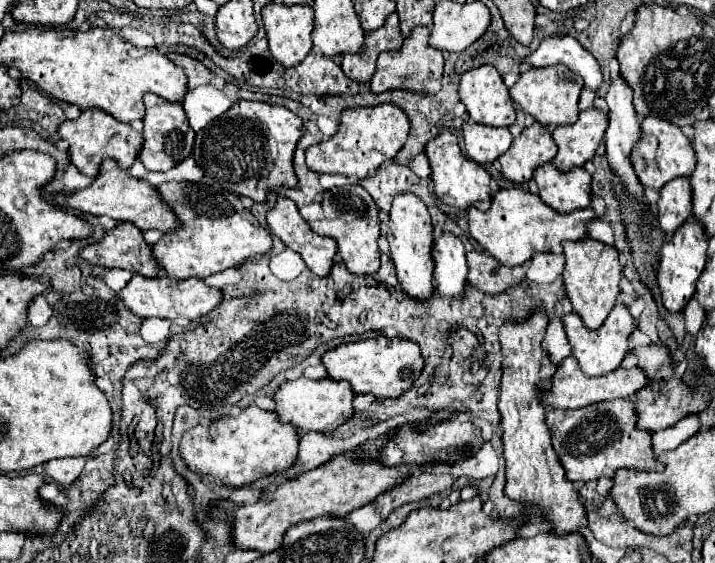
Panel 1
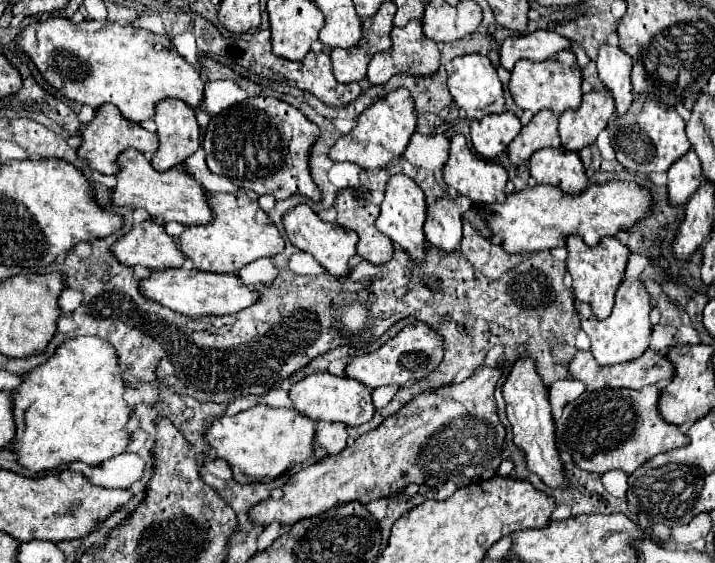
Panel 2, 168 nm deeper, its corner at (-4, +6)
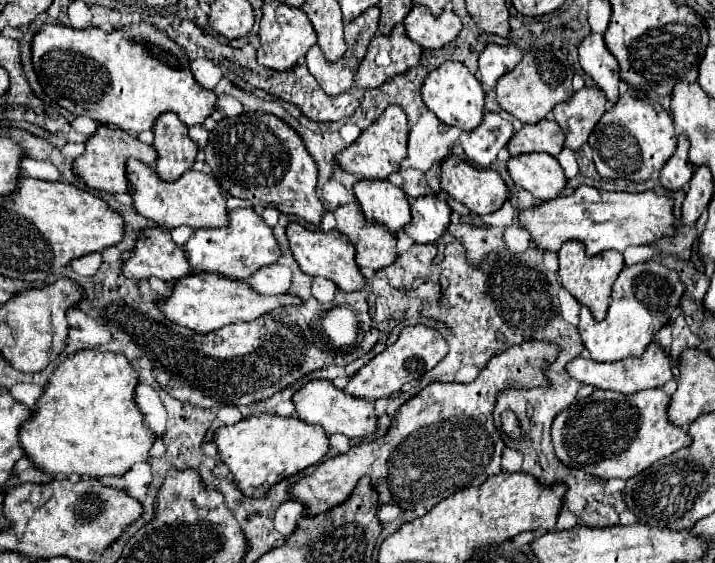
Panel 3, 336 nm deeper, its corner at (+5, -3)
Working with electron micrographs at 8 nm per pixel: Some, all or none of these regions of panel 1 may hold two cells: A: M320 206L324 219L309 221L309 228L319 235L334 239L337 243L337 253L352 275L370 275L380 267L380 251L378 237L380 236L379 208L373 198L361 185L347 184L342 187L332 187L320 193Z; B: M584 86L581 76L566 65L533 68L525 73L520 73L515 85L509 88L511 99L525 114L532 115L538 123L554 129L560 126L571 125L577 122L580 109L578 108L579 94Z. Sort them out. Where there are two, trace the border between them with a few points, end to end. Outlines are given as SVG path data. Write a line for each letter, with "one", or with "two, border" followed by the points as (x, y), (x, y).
A: one
B: one

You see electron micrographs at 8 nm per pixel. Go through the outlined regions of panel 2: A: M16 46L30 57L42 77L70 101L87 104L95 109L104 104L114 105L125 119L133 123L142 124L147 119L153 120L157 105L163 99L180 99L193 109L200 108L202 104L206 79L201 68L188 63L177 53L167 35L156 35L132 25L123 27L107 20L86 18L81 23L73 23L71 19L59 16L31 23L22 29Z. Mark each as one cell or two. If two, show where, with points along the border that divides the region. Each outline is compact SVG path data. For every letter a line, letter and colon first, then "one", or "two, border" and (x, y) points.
A: one

